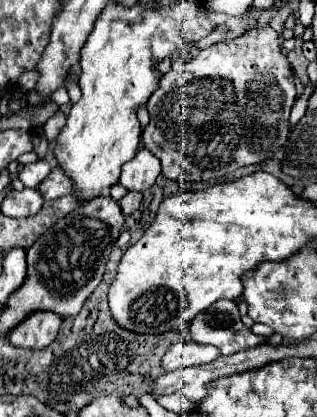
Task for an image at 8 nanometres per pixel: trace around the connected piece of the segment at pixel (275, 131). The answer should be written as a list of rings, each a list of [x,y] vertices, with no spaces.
[[[271,26],[253,28],[253,30],[247,30],[247,32],[243,32],[241,36],[233,38],[233,40],[225,40],[225,42],[213,44],[211,48],[201,50],[199,54],[195,52],[189,62],[173,62],[173,70],[167,72],[159,80],[159,88],[151,94],[151,98],[147,102],[147,110],[149,110],[151,122],[143,130],[143,142],[145,142],[145,148],[149,148],[149,152],[153,152],[153,156],[157,156],[161,160],[161,164],[163,164],[161,174],[163,176],[173,178],[173,180],[217,180],[217,178],[223,178],[223,176],[235,172],[237,168],[269,160],[285,144],[285,140],[289,136],[289,112],[291,112],[295,100],[297,100],[295,78],[293,78],[293,70],[291,70],[291,64],[289,64],[287,56],[281,52],[281,38],[279,38],[279,34]]]

